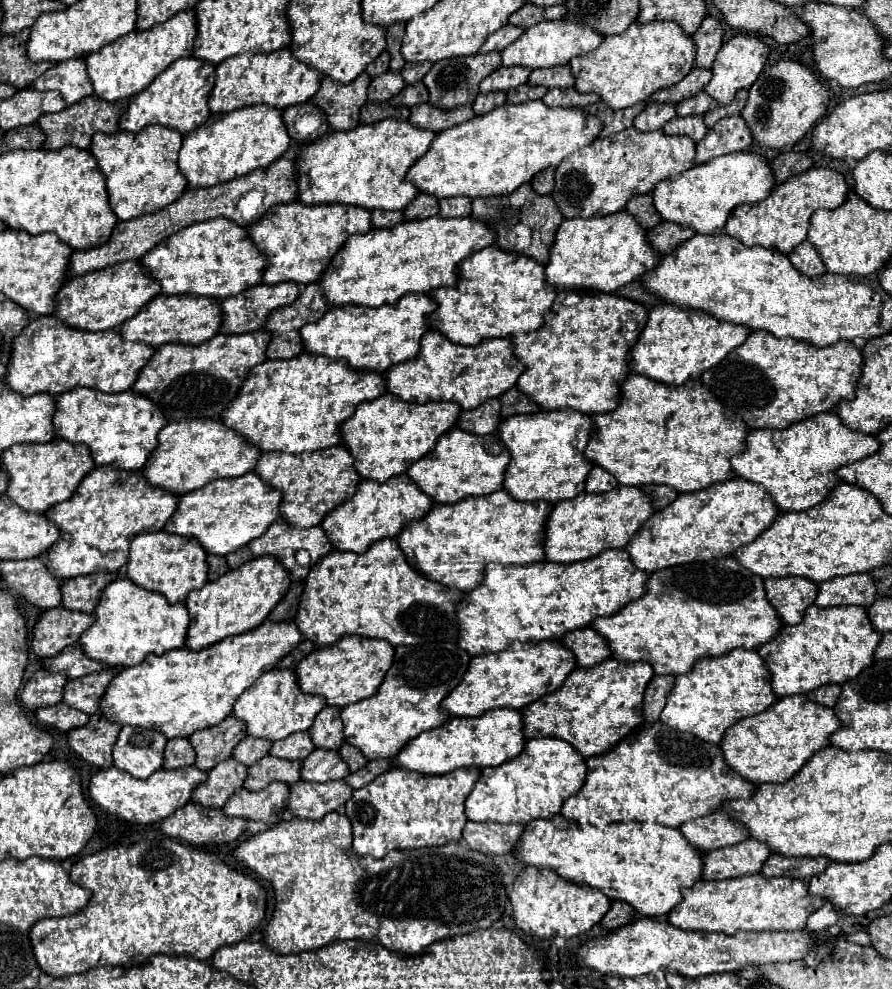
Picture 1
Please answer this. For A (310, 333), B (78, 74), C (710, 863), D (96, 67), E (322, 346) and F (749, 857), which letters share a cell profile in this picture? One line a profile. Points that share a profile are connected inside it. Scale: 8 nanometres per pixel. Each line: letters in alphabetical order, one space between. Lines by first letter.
A E
B
C F
D

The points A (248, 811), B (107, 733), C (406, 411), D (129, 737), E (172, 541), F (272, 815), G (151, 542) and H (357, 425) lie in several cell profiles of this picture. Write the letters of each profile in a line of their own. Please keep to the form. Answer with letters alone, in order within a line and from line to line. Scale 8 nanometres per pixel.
A F
B
C H
D
E G

